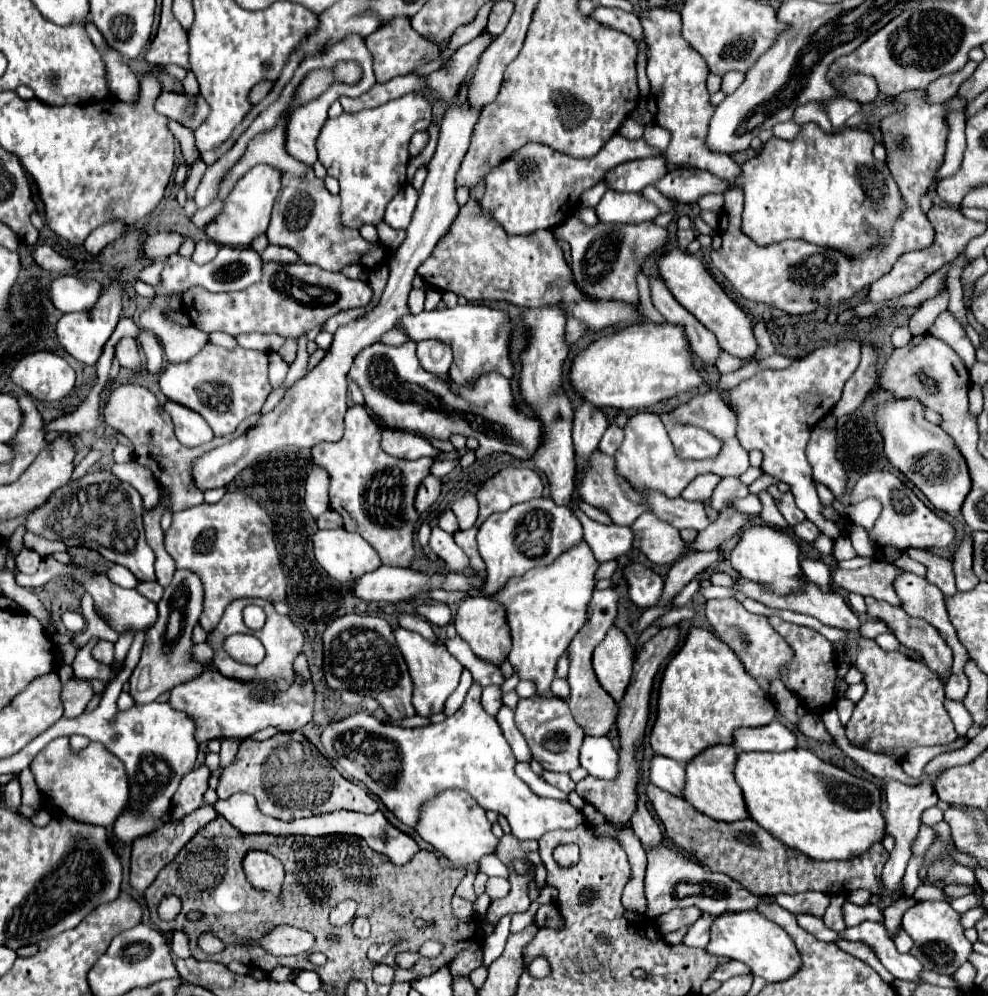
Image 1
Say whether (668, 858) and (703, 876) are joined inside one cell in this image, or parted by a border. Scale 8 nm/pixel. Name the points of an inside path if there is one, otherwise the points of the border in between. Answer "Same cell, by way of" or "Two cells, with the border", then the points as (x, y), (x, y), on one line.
Same cell, by way of (681, 872)

